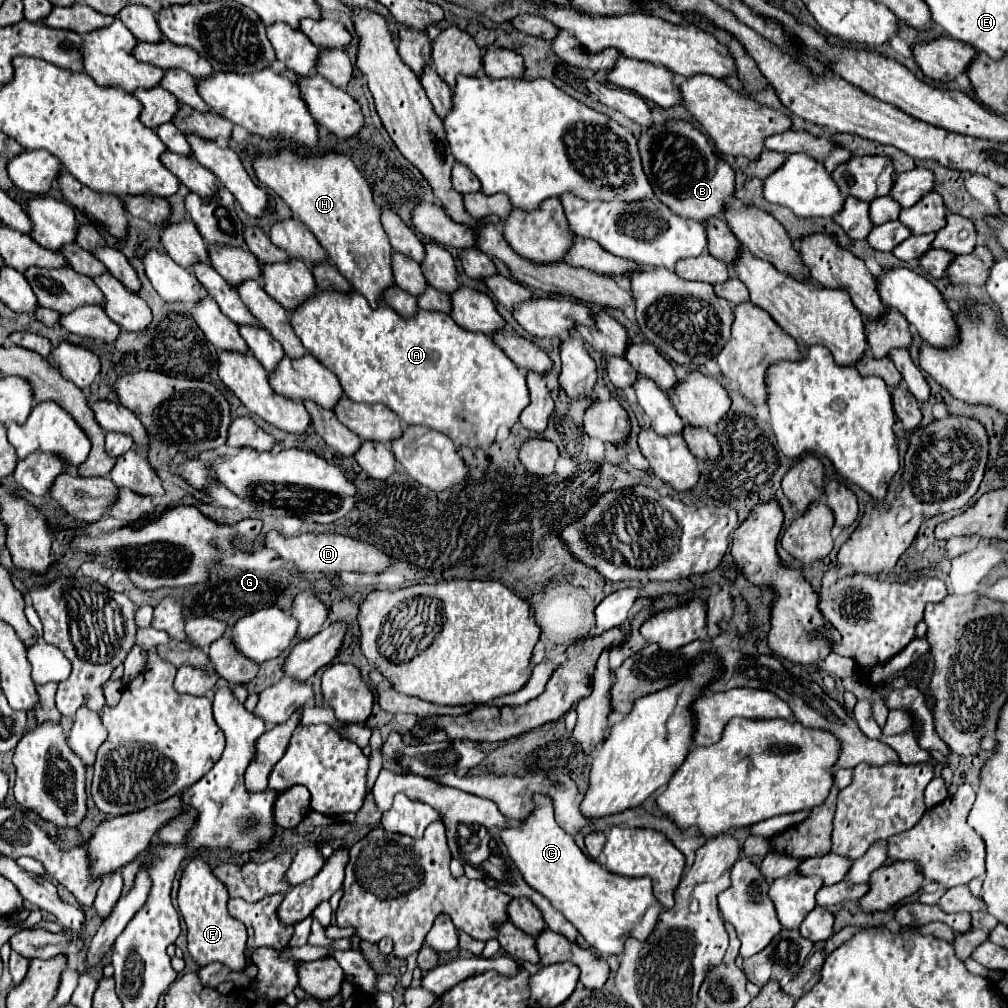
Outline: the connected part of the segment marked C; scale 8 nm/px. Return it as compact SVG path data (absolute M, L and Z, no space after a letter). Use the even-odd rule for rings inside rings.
M536 794L536 810L520 826L502 830L502 842L524 880L544 894L556 910L584 936L584 940L604 956L624 952L624 942L636 938L644 942L656 928L662 904L656 900L650 878L626 878L612 874L588 858L554 820L550 798Z

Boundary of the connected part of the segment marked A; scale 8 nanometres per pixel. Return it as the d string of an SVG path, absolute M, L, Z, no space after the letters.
M318 290L312 298L304 300L300 306L296 306L292 312L290 312L290 324L296 332L296 336L302 340L304 348L316 356L326 368L330 368L338 380L340 380L340 386L344 390L344 394L354 400L354 402L368 402L368 404L386 404L402 422L406 424L418 424L418 426L428 426L428 428L434 428L446 436L450 436L452 440L460 442L462 446L486 446L486 444L492 444L494 438L496 438L496 430L500 426L508 426L512 428L516 422L518 422L518 416L520 412L524 410L524 406L530 402L528 400L528 388L526 388L526 374L514 366L514 362L504 354L502 348L498 348L492 340L492 336L488 334L482 334L482 332L468 332L464 328L460 328L452 318L450 314L444 314L444 312L434 312L434 310L416 310L414 316L410 318L400 318L400 314L394 312L394 308L390 308L384 300L378 302L378 308L370 308L370 304L366 302L366 298L358 292L338 292L338 290Z

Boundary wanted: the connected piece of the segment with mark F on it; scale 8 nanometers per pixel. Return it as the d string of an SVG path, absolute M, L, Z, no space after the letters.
M200 858L190 860L182 870L180 888L178 888L178 906L188 926L188 952L200 966L206 966L210 962L220 962L232 970L244 970L246 928L242 922L238 922L228 914L226 902L228 902L228 890L212 874L212 868Z

